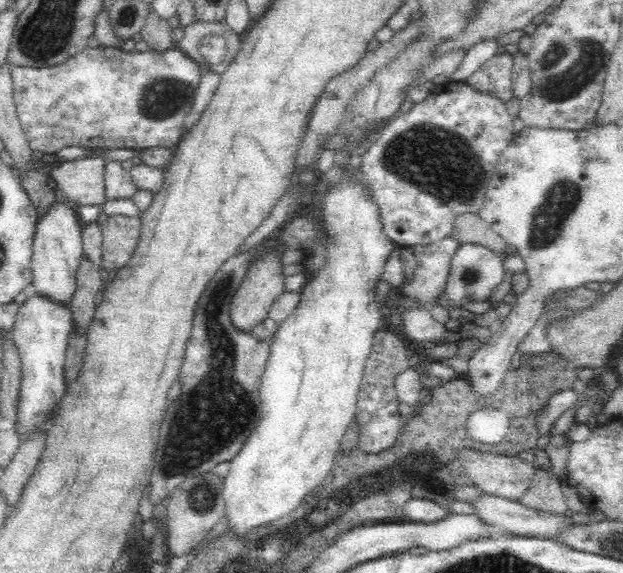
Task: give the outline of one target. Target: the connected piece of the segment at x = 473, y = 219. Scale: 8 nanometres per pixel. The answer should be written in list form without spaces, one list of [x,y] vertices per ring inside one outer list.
[[[479,213],[458,215],[453,225],[451,235],[460,244],[482,245],[500,255],[506,250],[506,241],[484,223]]]

